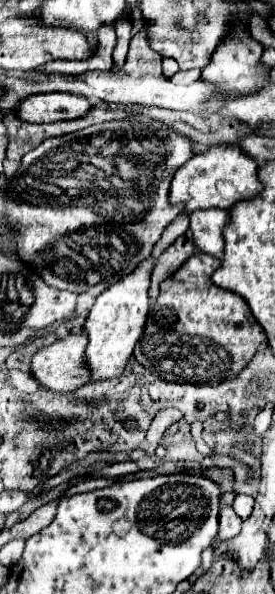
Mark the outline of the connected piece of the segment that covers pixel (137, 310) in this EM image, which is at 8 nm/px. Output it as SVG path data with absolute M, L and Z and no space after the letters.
M147 257L141 261L133 273L121 277L115 285L107 287L95 301L85 321L85 333L89 337L89 345L85 351L87 365L91 369L93 379L111 379L121 375L127 361L133 355L133 347L139 341L143 327L147 323L149 313L149 283L151 273L155 269L155 259Z

